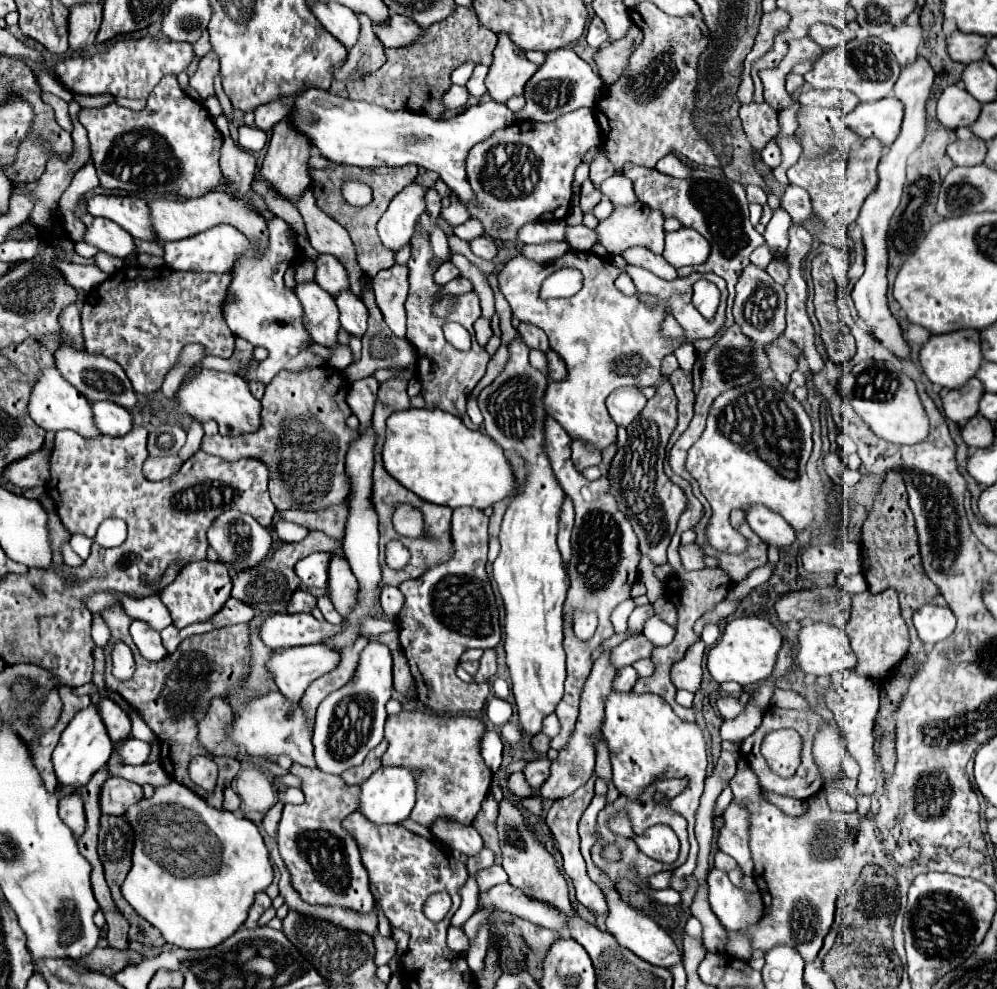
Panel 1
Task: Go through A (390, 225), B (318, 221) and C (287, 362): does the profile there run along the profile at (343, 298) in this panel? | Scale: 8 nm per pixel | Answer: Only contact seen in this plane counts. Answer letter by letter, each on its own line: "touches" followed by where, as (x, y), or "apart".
A: apart
B: touches (354, 294)
C: apart

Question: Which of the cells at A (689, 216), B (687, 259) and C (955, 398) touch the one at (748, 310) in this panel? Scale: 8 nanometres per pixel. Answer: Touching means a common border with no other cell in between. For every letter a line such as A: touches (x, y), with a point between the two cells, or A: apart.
A: touches (735, 293)
B: apart
C: apart

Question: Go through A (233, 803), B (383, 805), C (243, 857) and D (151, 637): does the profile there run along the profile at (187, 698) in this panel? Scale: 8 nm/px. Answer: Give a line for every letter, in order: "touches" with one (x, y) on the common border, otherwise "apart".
A: touches (223, 795)
B: apart
C: touches (195, 793)
D: touches (138, 648)

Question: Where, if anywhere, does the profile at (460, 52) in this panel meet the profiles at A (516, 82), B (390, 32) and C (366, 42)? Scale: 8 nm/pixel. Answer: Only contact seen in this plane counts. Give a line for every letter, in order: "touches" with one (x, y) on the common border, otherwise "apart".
A: touches (494, 50)
B: touches (405, 45)
C: touches (372, 70)

